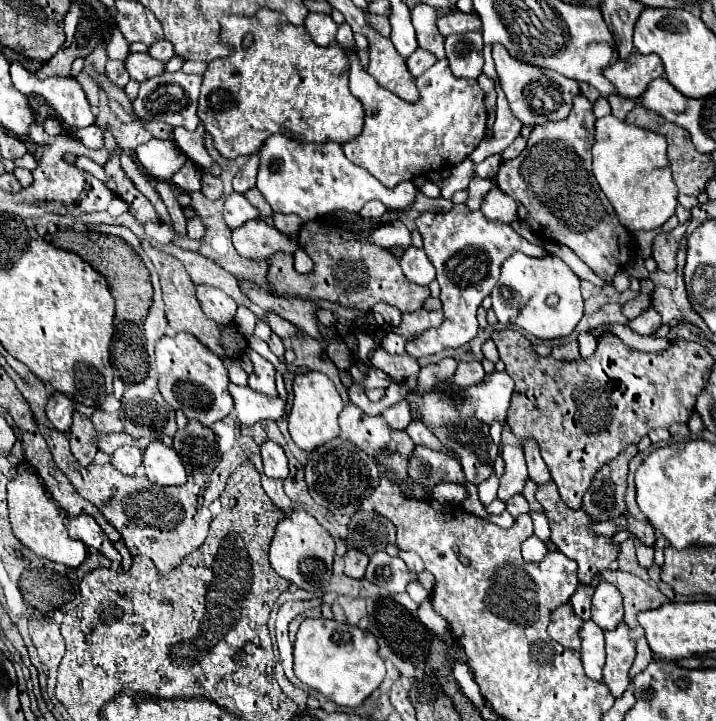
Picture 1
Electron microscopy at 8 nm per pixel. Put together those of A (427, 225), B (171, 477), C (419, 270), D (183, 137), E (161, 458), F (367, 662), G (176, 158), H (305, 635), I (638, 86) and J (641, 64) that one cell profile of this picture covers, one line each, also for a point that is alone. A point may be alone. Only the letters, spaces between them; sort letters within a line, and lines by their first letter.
A
B E
C
D
F H
G
I J

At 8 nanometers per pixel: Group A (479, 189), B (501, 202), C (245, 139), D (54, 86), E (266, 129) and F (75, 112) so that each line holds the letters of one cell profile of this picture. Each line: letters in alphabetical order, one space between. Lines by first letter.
A
B
C E
D F

